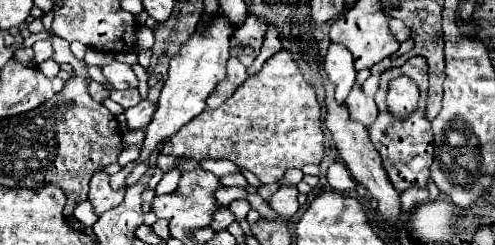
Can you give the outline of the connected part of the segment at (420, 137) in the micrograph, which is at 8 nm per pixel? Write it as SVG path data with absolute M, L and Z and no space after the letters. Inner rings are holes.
M413 57L409 59L405 65L401 67L393 67L389 71L385 71L381 75L381 85L379 91L375 95L377 107L379 107L379 115L375 119L375 123L367 129L369 131L369 139L375 145L375 149L381 155L383 161L383 169L387 171L389 181L393 183L393 187L397 191L405 191L413 185L419 187L427 187L427 179L429 179L429 167L433 163L433 133L431 133L431 123L425 119L425 101L427 101L427 61L423 57ZM395 75L407 75L413 77L417 87L419 87L419 103L417 109L407 117L407 119L395 119L389 111L387 111L387 83L391 79L395 79Z

